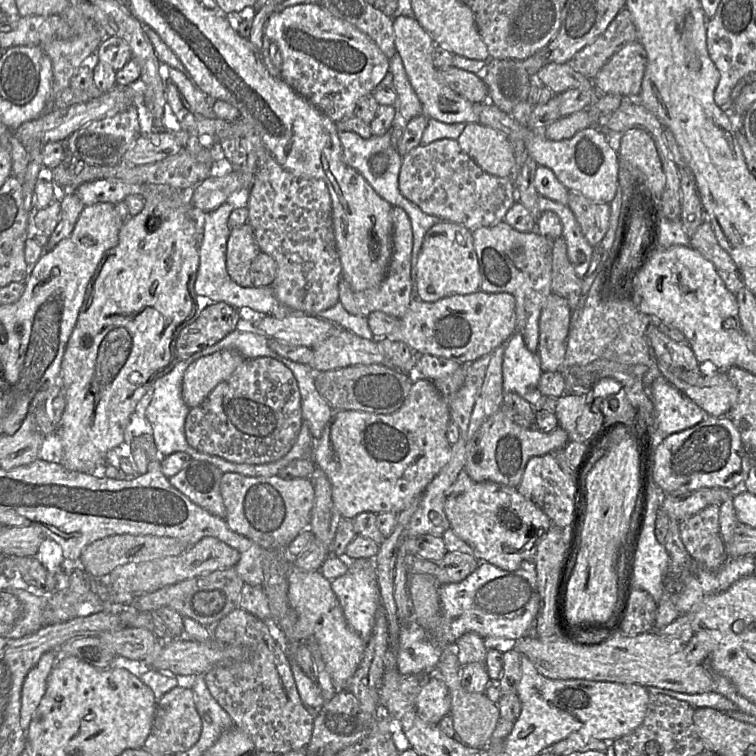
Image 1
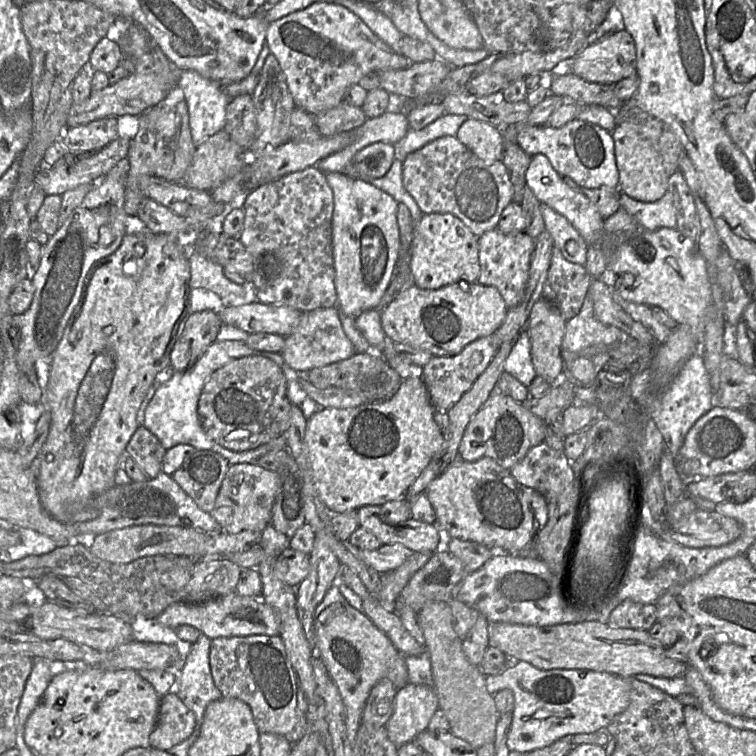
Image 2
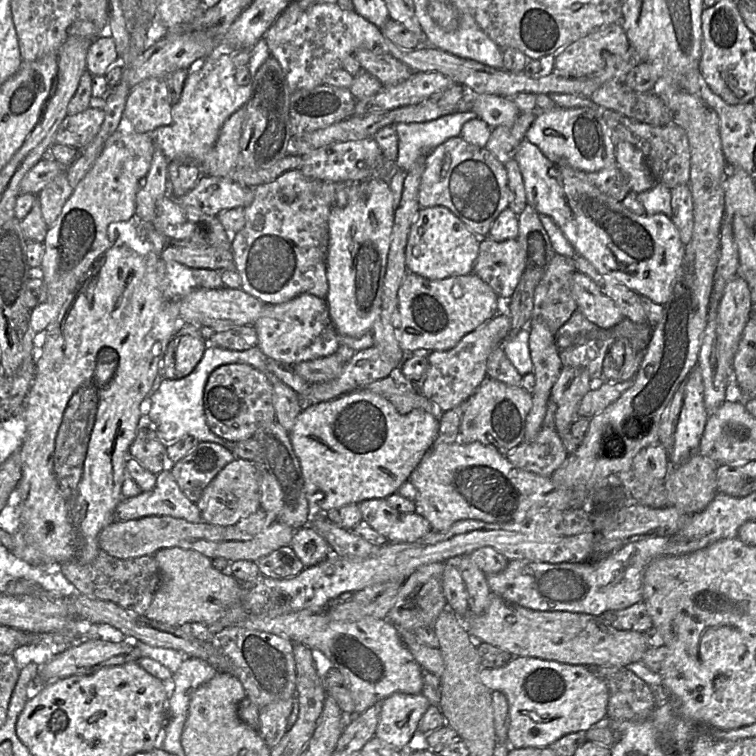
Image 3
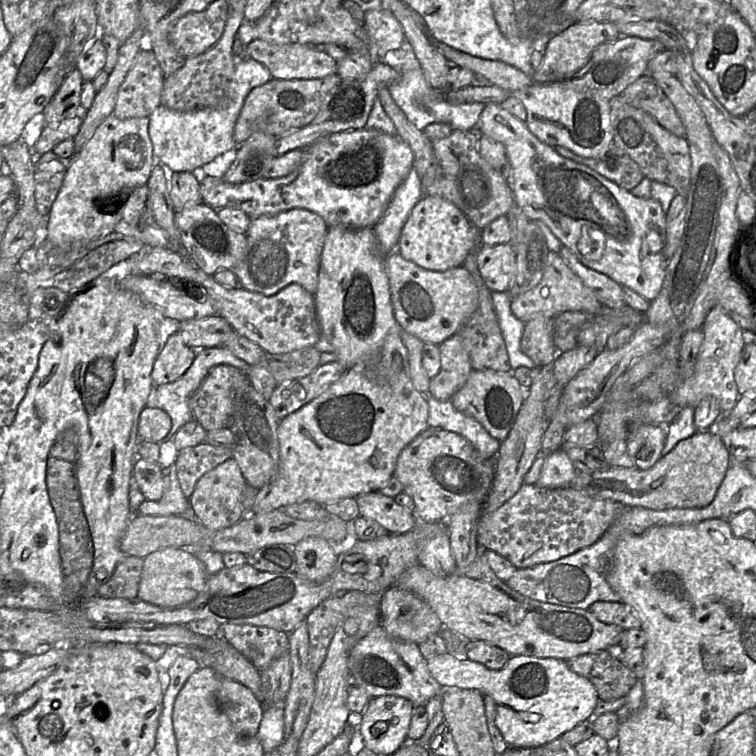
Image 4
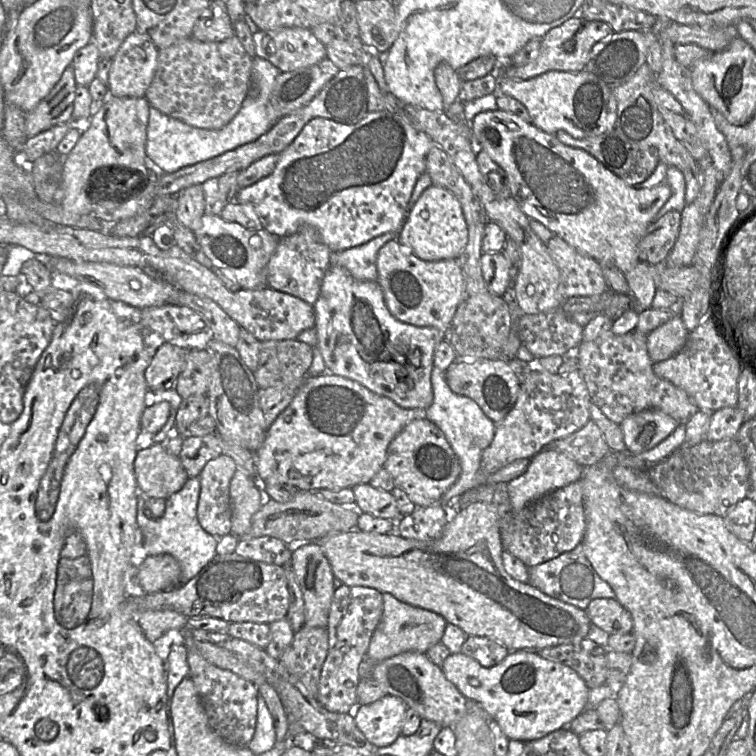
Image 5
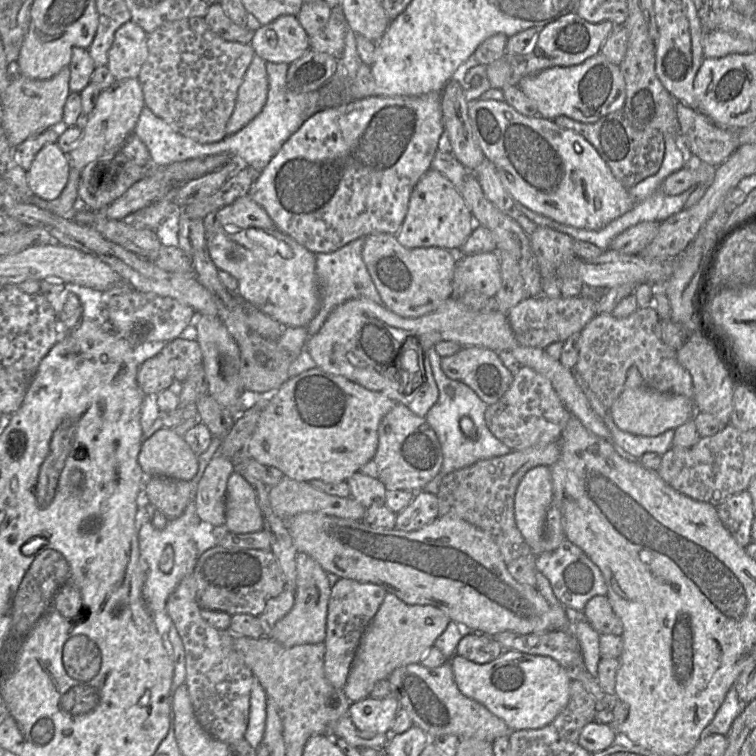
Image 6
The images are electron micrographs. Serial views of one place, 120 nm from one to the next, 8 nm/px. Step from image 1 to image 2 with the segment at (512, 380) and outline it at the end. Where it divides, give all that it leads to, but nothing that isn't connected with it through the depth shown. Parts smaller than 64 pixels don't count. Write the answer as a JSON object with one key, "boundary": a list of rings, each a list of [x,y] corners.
{"boundary":[[[522,330],[504,363],[504,371],[514,376],[525,387],[531,384],[536,372],[531,360],[528,330]]]}

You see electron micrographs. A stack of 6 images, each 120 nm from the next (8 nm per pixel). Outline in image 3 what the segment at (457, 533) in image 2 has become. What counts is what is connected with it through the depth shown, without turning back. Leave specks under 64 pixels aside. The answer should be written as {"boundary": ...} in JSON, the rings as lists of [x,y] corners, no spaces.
{"boundary":[[[480,442],[439,444],[432,446],[420,463],[412,471],[409,480],[416,490],[415,505],[430,523],[432,530],[447,531],[460,520],[479,520],[486,523],[508,523],[522,520],[533,506],[544,506],[560,510],[573,509],[569,506],[569,490],[553,482],[551,477],[544,477],[517,468],[496,449]]]}

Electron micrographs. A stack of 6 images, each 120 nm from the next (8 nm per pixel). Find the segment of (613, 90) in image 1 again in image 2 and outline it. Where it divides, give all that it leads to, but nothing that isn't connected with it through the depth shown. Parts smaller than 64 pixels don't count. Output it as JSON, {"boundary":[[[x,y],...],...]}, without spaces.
{"boundary":[[[622,29],[589,44],[573,59],[571,72],[587,82],[609,85],[636,75],[632,36]]]}

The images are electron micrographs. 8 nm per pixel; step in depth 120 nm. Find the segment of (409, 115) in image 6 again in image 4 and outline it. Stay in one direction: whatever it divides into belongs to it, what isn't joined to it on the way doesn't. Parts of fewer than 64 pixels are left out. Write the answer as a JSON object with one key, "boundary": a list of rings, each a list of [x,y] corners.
{"boundary":[[[363,127],[358,130],[337,132],[326,135],[315,141],[307,148],[305,148],[303,152],[305,152],[305,154],[303,155],[299,166],[293,172],[281,178],[275,178],[275,179],[262,178],[248,183],[231,184],[224,181],[222,178],[217,178],[214,176],[206,176],[200,182],[202,204],[207,205],[214,210],[219,210],[224,207],[238,209],[246,213],[251,219],[263,215],[273,216],[280,212],[285,212],[294,208],[303,208],[320,215],[326,222],[328,227],[344,226],[353,229],[374,227],[381,218],[381,216],[383,215],[396,188],[403,182],[403,180],[413,169],[413,162],[414,162],[414,156],[410,146],[405,141],[403,141],[397,134],[387,134],[380,130],[366,128],[366,127]]]}

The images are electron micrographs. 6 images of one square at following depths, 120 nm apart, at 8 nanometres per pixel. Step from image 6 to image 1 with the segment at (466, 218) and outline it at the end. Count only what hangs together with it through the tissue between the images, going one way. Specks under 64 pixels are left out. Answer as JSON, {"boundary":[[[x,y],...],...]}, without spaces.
{"boundary":[[[441,221],[425,234],[416,264],[418,299],[436,302],[452,295],[472,294],[480,290],[481,275],[473,245],[472,232],[463,225]]]}

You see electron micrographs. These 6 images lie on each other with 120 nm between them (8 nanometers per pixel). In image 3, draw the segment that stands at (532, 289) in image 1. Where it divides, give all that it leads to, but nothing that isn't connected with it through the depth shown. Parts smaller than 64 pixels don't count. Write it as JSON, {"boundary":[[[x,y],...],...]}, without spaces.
{"boundary":[[[489,237],[481,238],[473,273],[487,283],[500,299],[507,301],[514,293],[525,267],[525,254],[517,239],[497,242]]]}

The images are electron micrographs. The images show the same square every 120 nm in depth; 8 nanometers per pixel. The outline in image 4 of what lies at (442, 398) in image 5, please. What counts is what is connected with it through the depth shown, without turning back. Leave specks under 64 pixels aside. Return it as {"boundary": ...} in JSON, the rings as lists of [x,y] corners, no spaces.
{"boundary":[[[426,395],[429,427],[456,433],[469,441],[482,460],[493,460],[498,453],[500,441],[493,438],[474,418],[456,410],[451,402],[439,401]]]}

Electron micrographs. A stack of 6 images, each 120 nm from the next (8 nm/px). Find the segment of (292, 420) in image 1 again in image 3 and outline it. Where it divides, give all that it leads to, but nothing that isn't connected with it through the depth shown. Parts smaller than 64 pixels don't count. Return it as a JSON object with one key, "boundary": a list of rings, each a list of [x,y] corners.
{"boundary":[[[231,363],[217,367],[206,382],[203,405],[210,430],[225,441],[251,439],[259,428],[276,419],[272,383],[265,373],[249,364]]]}

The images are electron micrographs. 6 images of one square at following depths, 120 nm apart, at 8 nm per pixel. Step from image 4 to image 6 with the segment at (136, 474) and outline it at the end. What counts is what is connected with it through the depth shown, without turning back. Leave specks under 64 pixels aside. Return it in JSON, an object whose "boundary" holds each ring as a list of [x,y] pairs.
{"boundary":[[[167,427],[142,443],[138,463],[146,478],[165,476],[190,481],[198,470],[198,456],[183,437]]]}

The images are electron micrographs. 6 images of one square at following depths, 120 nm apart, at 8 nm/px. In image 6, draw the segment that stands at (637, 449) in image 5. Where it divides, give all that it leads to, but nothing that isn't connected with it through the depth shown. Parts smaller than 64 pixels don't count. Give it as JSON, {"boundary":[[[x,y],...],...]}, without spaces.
{"boundary":[[[635,366],[628,369],[623,391],[609,411],[620,430],[639,436],[658,436],[669,429],[675,429],[692,419],[697,412],[693,399],[647,388],[643,383],[641,373]]]}

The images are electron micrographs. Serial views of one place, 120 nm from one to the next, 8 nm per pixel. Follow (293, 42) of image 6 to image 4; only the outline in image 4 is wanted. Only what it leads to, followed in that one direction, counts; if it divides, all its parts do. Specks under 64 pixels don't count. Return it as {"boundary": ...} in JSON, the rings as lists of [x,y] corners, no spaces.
{"boundary":[[[259,39],[247,45],[247,52],[251,59],[264,65],[276,80],[311,80],[337,74],[337,61],[324,52],[322,47],[307,44],[271,44]]]}

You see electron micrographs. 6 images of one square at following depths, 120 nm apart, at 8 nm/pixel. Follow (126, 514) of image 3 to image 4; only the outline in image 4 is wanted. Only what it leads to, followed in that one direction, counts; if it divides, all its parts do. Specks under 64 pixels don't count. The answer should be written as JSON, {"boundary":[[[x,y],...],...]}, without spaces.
{"boundary":[[[175,463],[162,469],[164,492],[157,501],[144,500],[137,509],[140,515],[169,516],[184,515],[190,510],[190,501],[179,485]]]}

